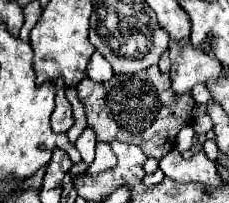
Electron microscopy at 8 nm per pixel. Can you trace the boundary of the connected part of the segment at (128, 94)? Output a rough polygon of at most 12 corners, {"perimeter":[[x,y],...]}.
{"perimeter":[[157,65],[83,79],[97,141],[161,159],[191,123],[191,95]]}

